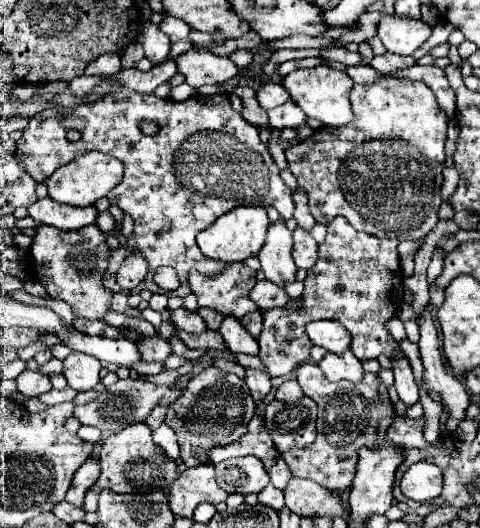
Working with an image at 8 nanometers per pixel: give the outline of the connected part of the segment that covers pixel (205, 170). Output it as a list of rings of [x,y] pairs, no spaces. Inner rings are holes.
[[[123,86],[115,94],[109,94],[103,100],[93,102],[93,104],[81,104],[77,108],[47,108],[43,112],[39,112],[37,116],[33,116],[29,120],[27,128],[23,130],[21,140],[17,142],[17,154],[23,158],[27,174],[37,182],[47,180],[53,174],[53,170],[57,170],[59,166],[67,164],[77,154],[81,154],[79,150],[83,150],[83,152],[97,150],[103,154],[111,154],[117,160],[121,160],[125,166],[123,182],[119,186],[115,186],[107,194],[107,198],[111,204],[117,204],[125,214],[131,216],[135,227],[133,235],[125,240],[125,244],[117,250],[111,250],[111,254],[109,254],[109,268],[103,274],[103,286],[109,288],[111,292],[121,290],[115,280],[115,274],[117,274],[119,264],[123,262],[125,254],[139,251],[143,252],[145,258],[149,260],[149,272],[137,288],[123,290],[123,292],[139,294],[143,288],[147,288],[151,292],[161,292],[161,288],[157,288],[153,282],[153,274],[159,266],[171,266],[177,270],[181,286],[175,292],[165,292],[165,294],[185,298],[187,294],[191,294],[191,286],[187,282],[191,270],[197,270],[205,276],[217,276],[217,274],[221,274],[221,268],[223,268],[221,262],[213,262],[201,254],[199,246],[195,244],[197,232],[205,230],[211,222],[215,222],[225,212],[229,212],[237,206],[243,206],[243,204],[245,206],[271,204],[279,210],[283,220],[293,218],[295,204],[291,200],[291,190],[281,180],[279,168],[273,162],[273,158],[267,150],[267,144],[263,144],[259,140],[257,126],[247,124],[241,118],[241,114],[231,108],[229,96],[225,96],[225,94],[215,94],[215,96],[195,94],[183,102],[175,102],[169,98],[157,98],[155,94],[133,92]],[[143,120],[157,122],[161,128],[159,134],[145,136],[139,130],[139,122],[143,122]],[[69,130],[79,130],[83,138],[79,142],[67,142],[65,134]]]

